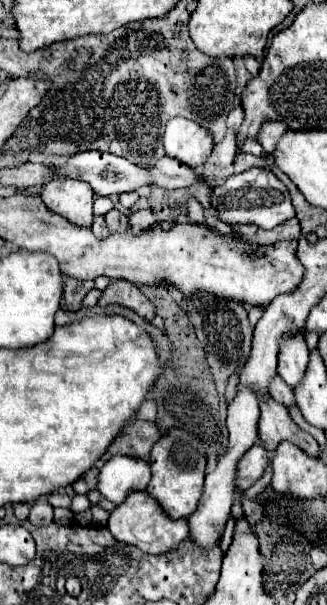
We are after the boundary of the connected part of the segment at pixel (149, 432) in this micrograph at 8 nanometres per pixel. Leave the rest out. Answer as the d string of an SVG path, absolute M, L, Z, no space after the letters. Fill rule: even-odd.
M131 420L123 426L121 434L111 442L107 452L101 456L101 462L107 462L115 454L135 456L141 460L149 460L151 446L161 438L155 422L145 420Z

